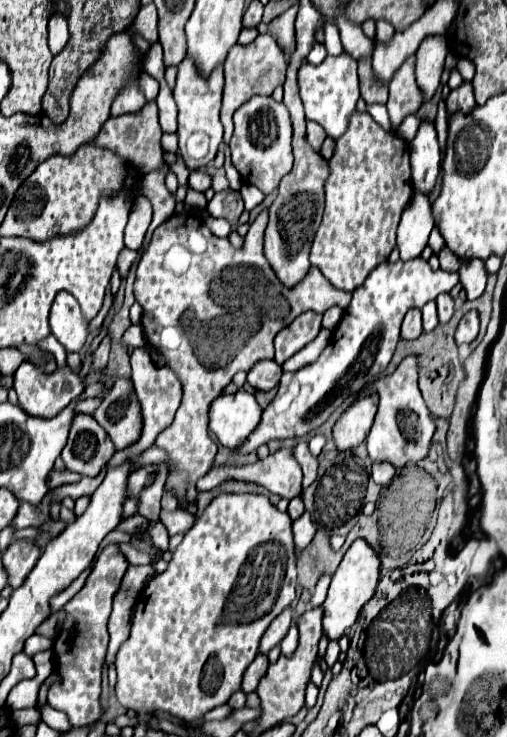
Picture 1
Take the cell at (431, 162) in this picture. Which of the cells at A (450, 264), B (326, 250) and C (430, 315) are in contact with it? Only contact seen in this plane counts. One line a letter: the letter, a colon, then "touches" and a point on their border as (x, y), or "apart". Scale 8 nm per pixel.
A: apart
B: touches (410, 166)
C: apart

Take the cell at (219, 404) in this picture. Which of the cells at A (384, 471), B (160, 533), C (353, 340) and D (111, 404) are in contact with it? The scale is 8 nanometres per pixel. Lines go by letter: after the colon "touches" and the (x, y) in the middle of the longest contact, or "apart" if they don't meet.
A: apart
B: apart
C: touches (252, 430)
D: apart

